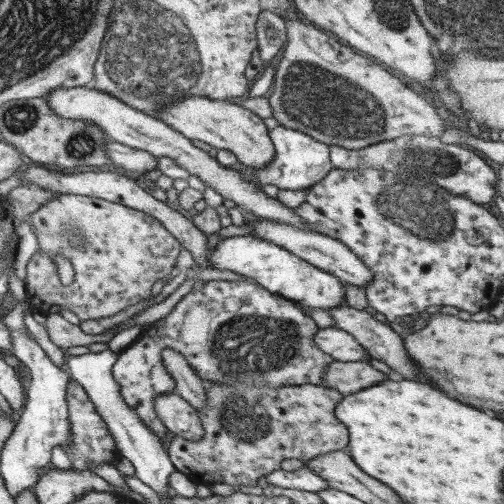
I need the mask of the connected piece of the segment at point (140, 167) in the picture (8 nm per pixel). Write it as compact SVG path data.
M109 141L106 151L115 166L120 166L127 171L147 173L149 170L157 169L157 157L146 150Z

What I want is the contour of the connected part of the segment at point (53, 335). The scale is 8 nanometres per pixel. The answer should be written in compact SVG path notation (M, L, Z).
M59 313L48 316L45 328L50 340L62 350L73 348L73 346L89 346L89 344L95 344L95 342L107 344L117 333L111 328L105 334L87 334L82 329L81 324L71 324Z

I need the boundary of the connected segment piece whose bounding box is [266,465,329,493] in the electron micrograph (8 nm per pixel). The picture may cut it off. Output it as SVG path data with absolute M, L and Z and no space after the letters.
M305 465L295 472L274 471L266 476L266 480L268 485L313 493L329 488L329 485L323 481L323 478L315 475L313 471L309 471Z

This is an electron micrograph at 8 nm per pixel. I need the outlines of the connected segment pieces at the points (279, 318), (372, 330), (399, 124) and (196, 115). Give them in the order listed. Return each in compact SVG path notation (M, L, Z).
M211 280L203 288L188 292L171 314L145 326L141 335L122 350L113 374L122 386L121 394L126 403L139 413L149 429L165 438L169 430L157 414L156 396L175 392L176 380L169 374L161 350L172 348L179 351L187 357L190 366L198 370L202 380L211 384L249 383L258 387L269 384L277 388L300 384L321 385L324 370L333 360L331 355L321 352L313 344L312 338L317 330L319 326L298 305L294 305L294 301L272 293L257 281Z
M349 305L328 308L326 311L334 319L334 327L351 335L366 350L366 354L371 359L385 362L389 368L397 370L397 374L401 374L405 380L415 380L415 374L419 374L419 372L417 372L417 368L413 368L411 360L407 360L401 338L391 330L389 324L373 319L372 312L369 310L362 311Z
M289 14L284 20L286 21L286 29L288 30L288 44L281 53L282 59L278 63L273 84L268 93L271 108L273 108L273 112L275 112L273 118L275 118L280 125L287 128L297 129L302 133L307 133L310 137L313 137L313 140L321 141L323 144L339 145L341 148L355 150L363 148L364 146L369 146L370 144L375 144L376 142L381 142L382 140L391 140L398 136L405 136L406 134L435 137L439 137L443 134L445 127L443 127L442 113L437 109L432 108L421 95L417 95L413 87L405 87L399 79L387 73L385 69L382 69L378 62L371 64L369 59L365 60L365 57L361 58L361 56L353 54L353 52L351 52L351 47L347 48L347 46L337 44L333 38L329 38L327 34L323 34L323 31L319 32L319 30L315 30L314 26L299 24L299 22L297 22L294 17L289 16Z
M189 95L180 101L175 101L172 105L165 105L165 108L161 108L157 112L156 118L182 132L191 140L200 140L210 144L214 151L230 150L245 166L255 169L266 167L267 164L273 162L276 155L271 131L267 130L261 117L255 112L227 100L213 100L206 96Z

